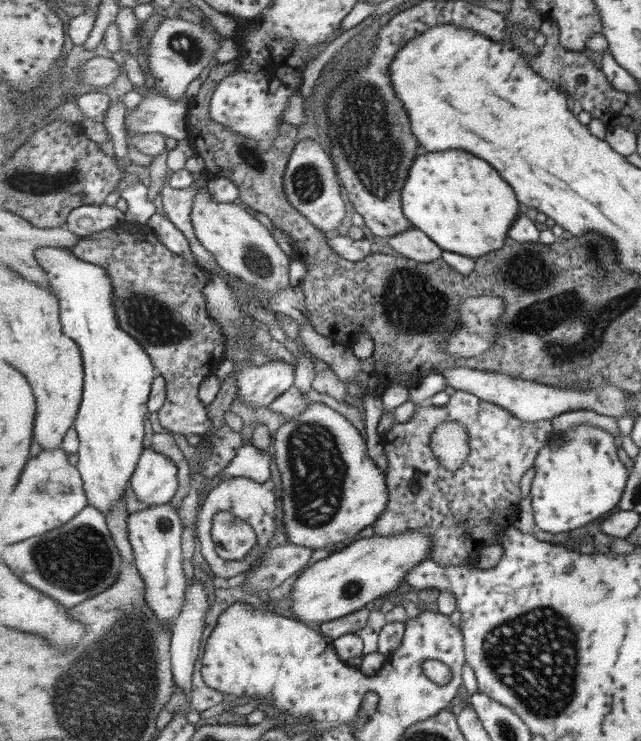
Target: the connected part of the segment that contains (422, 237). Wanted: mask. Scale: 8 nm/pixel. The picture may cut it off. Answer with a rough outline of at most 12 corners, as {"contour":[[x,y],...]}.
{"contour":[[416,227],[387,238],[394,253],[435,262],[444,253]]}

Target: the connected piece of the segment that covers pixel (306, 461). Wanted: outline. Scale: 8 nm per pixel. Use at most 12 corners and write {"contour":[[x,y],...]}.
{"contour":[[343,414],[273,434],[283,534],[314,551],[387,508],[387,475]]}

